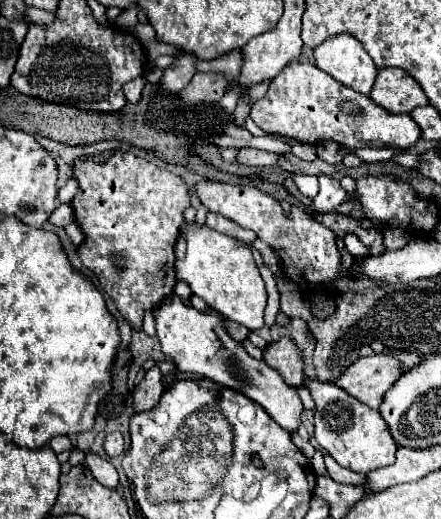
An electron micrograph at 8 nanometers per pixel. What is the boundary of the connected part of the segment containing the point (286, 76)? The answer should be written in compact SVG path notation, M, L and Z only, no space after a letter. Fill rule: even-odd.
M290 62L268 86L268 92L262 100L258 100L256 104L252 104L252 112L250 118L264 130L264 132L274 132L274 134L282 134L282 136L290 136L296 138L300 142L308 142L308 144L318 144L318 140L336 140L348 148L410 148L416 144L416 140L420 138L418 126L414 124L414 120L408 114L390 114L386 110L382 110L378 104L374 104L368 96L354 92L352 88L338 84L330 74L322 72L318 66L310 64L310 62ZM350 100L356 104L356 110L352 114L344 114L340 110L340 102Z

